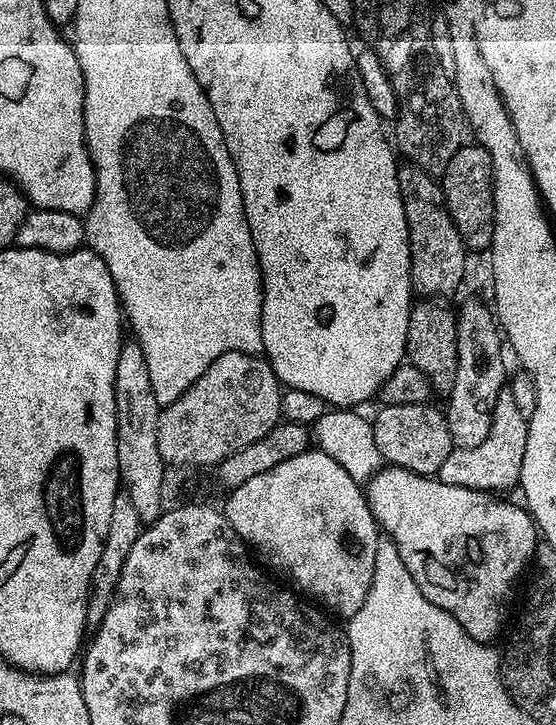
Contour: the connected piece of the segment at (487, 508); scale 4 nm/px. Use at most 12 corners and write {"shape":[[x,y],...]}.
{"shape":[[381,467],[418,590],[491,645],[538,547],[527,507]]}

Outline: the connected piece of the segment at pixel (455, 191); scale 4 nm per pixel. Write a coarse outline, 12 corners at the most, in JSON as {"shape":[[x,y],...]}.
{"shape":[[468,142],[442,177],[444,205],[469,253],[496,225],[490,154]]}

